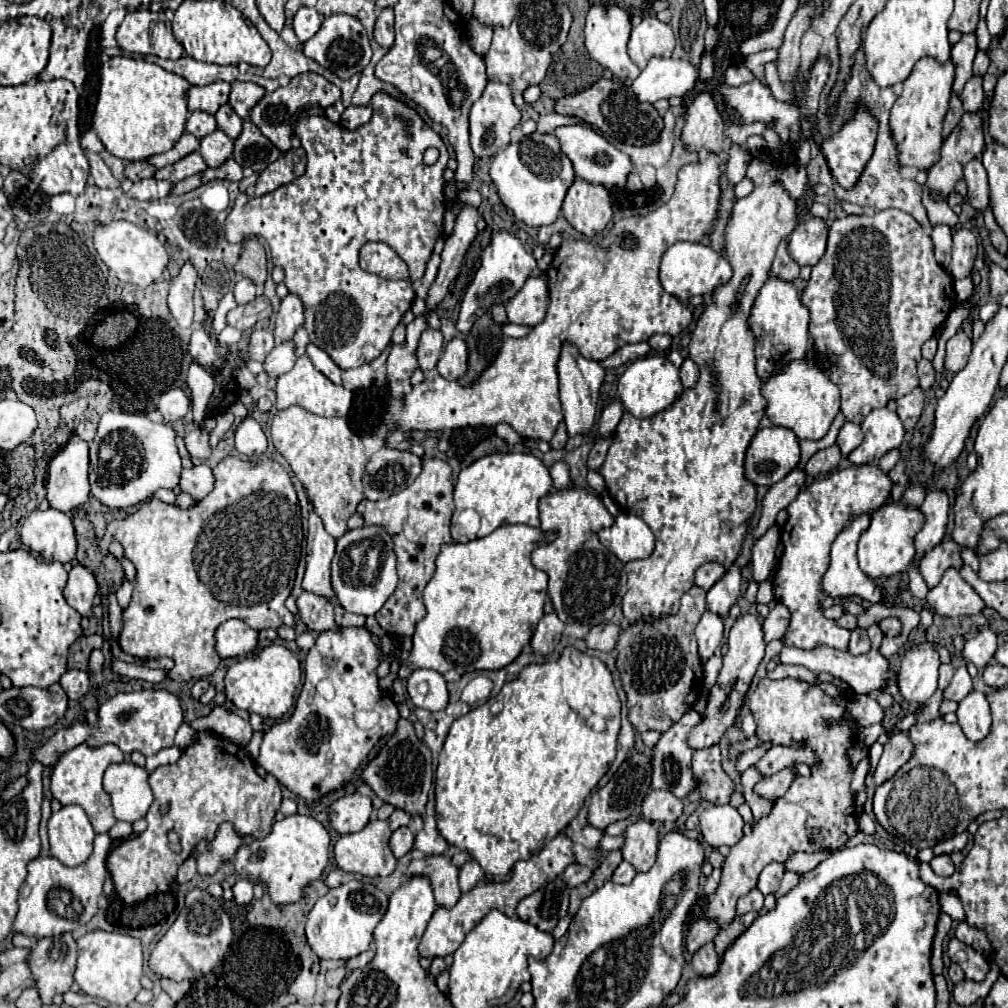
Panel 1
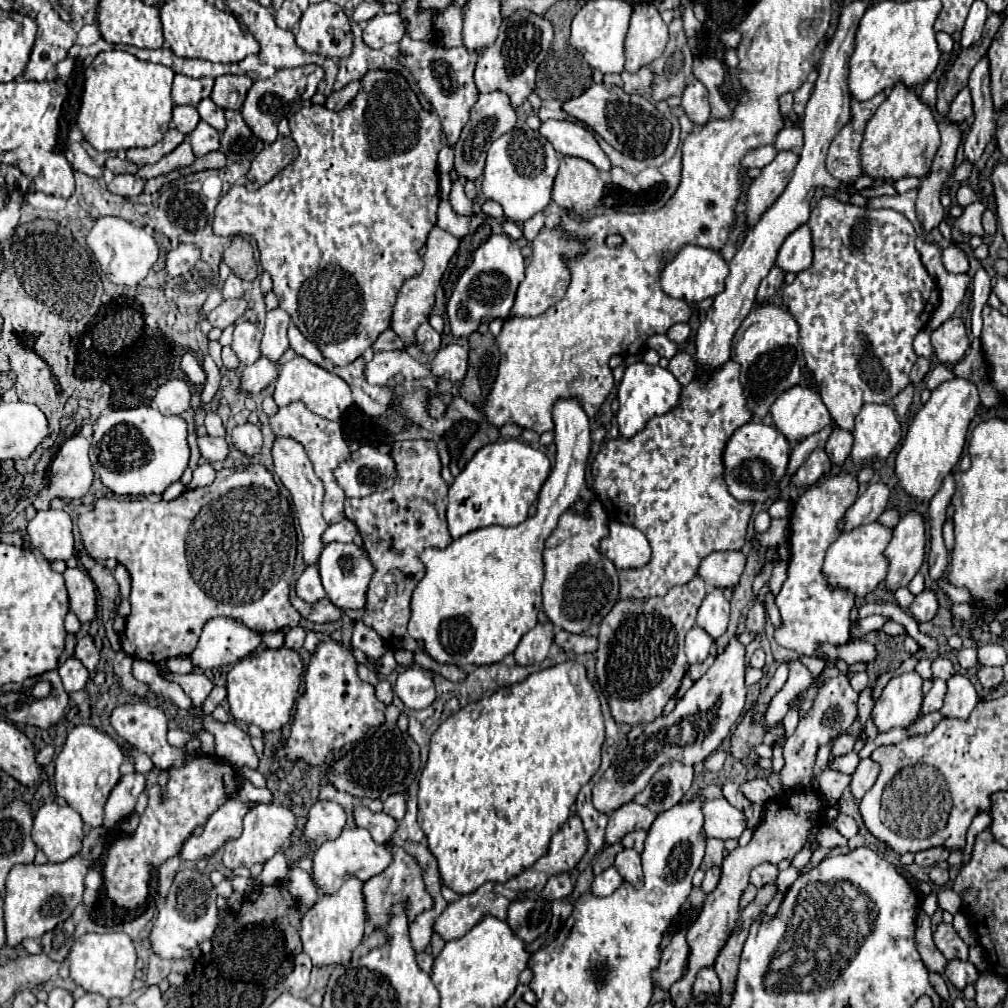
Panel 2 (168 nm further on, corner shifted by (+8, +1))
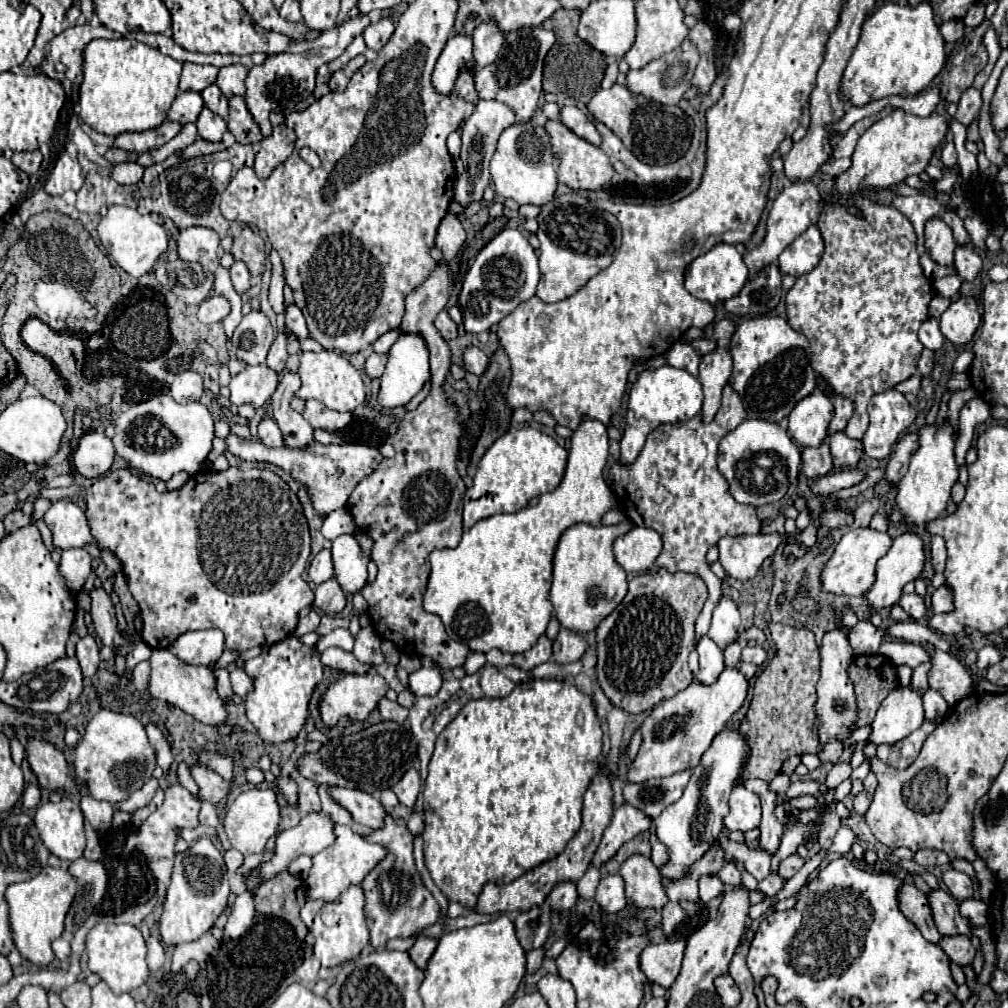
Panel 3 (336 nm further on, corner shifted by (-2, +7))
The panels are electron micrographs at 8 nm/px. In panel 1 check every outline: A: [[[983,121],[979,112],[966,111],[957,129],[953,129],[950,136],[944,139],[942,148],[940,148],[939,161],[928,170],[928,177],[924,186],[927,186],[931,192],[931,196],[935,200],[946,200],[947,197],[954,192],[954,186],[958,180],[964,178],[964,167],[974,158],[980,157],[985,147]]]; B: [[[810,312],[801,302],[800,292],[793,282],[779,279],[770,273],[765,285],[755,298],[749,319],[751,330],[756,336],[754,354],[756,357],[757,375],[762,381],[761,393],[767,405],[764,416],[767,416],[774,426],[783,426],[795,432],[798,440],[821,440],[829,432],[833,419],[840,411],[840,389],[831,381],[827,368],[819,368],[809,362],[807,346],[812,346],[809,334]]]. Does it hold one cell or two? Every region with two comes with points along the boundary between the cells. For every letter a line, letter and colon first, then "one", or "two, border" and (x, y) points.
A: one
B: two, border (807, 356), (790, 359), (761, 380)

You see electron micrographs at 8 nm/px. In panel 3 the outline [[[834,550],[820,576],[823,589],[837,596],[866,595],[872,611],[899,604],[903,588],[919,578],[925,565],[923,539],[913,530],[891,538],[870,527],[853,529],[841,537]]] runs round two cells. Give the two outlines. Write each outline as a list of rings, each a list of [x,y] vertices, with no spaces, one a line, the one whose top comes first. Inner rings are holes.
[[[870,527],[857,528],[845,533],[822,569],[820,577],[823,589],[837,596],[865,596],[875,583],[877,561],[887,554],[893,540],[894,538],[886,532],[876,531]]]
[[[907,530],[894,537],[887,554],[877,561],[875,583],[866,594],[872,611],[885,607],[892,608],[896,603],[899,604],[902,595],[904,595],[903,588],[919,578],[921,571],[923,571],[923,565],[925,565],[925,547],[923,539],[917,533],[914,533],[913,530]]]

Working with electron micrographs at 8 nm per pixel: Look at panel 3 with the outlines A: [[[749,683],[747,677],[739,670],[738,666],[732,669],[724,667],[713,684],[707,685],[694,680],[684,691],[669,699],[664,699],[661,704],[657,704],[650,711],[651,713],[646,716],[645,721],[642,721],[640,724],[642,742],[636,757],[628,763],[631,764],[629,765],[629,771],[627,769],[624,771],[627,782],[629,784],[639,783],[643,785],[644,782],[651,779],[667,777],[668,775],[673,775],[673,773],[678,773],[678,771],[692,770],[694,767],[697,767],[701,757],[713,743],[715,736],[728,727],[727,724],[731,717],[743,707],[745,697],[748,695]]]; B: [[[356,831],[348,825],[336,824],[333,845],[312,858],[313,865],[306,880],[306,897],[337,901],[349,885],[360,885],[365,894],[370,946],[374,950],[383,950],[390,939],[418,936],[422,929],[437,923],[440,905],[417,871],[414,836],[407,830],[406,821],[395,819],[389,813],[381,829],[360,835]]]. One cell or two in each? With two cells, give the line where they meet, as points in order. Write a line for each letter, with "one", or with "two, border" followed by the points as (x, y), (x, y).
A: one
B: two, border (365, 834), (370, 841), (380, 843), (386, 849), (386, 854), (360, 884)

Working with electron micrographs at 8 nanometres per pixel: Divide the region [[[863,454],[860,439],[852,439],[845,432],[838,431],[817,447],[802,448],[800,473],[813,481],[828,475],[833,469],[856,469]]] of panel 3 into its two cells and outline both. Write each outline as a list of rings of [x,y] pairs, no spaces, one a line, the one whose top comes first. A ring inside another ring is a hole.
[[[838,431],[828,437],[834,469],[856,469],[858,462],[863,457],[863,443],[860,439],[852,439],[845,432]]]
[[[827,439],[817,447],[802,448],[800,473],[807,479],[812,481],[814,479],[820,479],[820,477],[831,473],[833,469],[834,463]]]

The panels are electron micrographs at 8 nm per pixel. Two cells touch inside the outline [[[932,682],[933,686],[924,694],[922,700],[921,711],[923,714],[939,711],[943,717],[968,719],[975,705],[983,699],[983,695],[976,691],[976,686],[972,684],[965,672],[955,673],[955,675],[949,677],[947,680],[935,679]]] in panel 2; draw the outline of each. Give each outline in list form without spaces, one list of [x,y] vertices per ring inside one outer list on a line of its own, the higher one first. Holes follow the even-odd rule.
[[[965,672],[955,673],[946,680],[946,695],[939,713],[943,717],[968,719],[975,705],[982,701],[983,695],[976,691],[976,686]]]
[[[935,679],[932,682],[933,686],[924,694],[922,700],[921,711],[923,714],[939,711],[943,706],[943,697],[946,695],[946,680]]]

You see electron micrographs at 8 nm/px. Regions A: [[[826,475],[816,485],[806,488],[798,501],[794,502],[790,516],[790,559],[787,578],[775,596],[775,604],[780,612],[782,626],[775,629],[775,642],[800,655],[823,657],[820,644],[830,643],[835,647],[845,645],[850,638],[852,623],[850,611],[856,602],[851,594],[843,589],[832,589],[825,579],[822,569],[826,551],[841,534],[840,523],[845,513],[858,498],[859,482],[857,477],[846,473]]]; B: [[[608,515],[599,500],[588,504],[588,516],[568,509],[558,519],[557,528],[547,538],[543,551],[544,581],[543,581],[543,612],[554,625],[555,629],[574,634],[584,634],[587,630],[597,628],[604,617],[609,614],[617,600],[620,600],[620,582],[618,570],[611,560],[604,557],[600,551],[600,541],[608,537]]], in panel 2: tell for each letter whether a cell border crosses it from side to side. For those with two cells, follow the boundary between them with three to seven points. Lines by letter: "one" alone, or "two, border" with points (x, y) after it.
A: one
B: one

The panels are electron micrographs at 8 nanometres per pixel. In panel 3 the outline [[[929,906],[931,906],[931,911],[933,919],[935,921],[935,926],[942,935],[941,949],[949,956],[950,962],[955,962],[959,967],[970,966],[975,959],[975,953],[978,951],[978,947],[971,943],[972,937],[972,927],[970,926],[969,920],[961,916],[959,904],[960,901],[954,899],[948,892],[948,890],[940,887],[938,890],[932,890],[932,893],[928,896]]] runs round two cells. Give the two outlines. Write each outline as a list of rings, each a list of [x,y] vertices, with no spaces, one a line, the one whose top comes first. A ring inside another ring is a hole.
[[[940,887],[938,890],[932,890],[928,899],[935,926],[942,937],[972,937],[972,927],[969,920],[961,916],[960,901],[954,899],[948,890],[943,889],[943,887]]]
[[[967,936],[942,937],[941,949],[949,956],[950,962],[955,962],[959,967],[970,966],[975,959],[978,947],[971,943]]]

